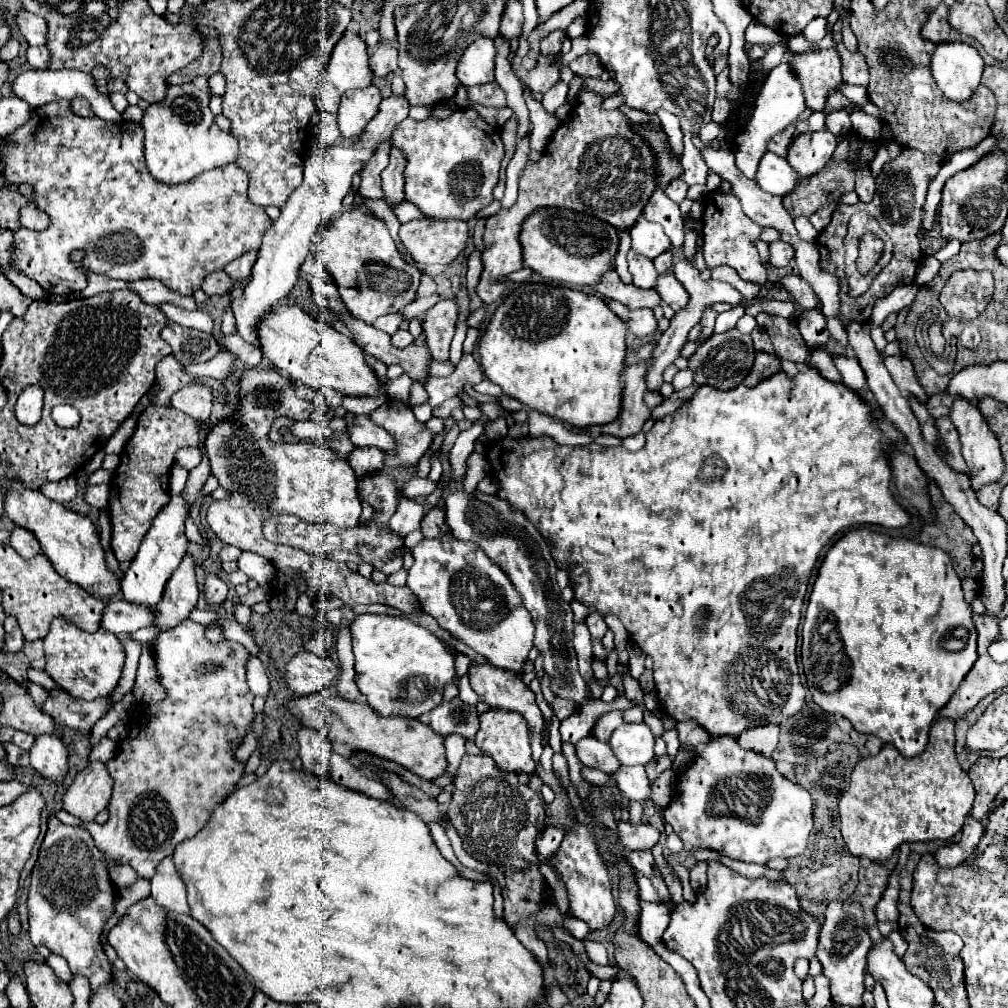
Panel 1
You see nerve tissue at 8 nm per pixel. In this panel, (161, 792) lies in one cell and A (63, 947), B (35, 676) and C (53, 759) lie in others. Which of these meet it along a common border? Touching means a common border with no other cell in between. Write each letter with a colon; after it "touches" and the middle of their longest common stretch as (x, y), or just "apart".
A: touches (98, 849)
B: apart
C: apart

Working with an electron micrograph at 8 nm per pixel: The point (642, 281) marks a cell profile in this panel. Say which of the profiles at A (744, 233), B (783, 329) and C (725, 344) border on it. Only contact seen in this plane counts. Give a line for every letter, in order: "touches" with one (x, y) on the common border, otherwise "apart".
A: apart
B: apart
C: apart

